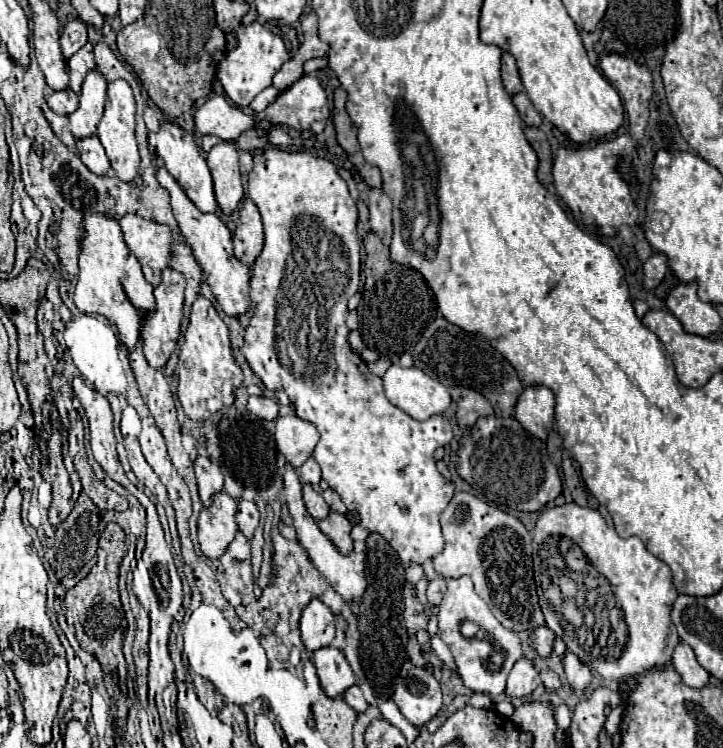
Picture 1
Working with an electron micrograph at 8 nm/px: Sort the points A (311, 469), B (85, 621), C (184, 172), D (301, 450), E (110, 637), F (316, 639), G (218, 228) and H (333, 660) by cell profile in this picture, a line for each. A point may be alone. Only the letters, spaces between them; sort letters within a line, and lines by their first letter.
A
B E
C
D
F
G
H

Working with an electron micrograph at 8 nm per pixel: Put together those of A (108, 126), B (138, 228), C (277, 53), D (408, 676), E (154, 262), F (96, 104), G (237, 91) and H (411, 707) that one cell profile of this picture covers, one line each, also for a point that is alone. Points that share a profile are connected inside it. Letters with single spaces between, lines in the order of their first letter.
A
B E
C G
D H
F

